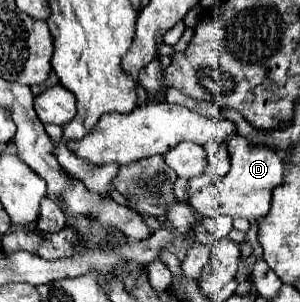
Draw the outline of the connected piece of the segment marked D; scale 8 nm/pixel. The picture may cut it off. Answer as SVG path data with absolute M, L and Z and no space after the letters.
M238 133L228 137L228 151L232 153L232 169L226 173L226 177L222 177L214 185L208 185L208 187L196 191L194 195L190 195L188 203L196 209L198 215L244 217L250 223L254 223L254 221L266 217L266 213L270 211L272 191L274 191L274 187L278 187L284 181L282 179L284 163L282 163L282 159L278 159L276 151L270 147L264 147L264 145L248 147L246 139L242 139L242 135L238 135Z

